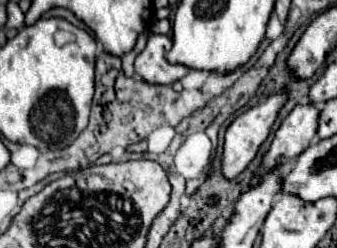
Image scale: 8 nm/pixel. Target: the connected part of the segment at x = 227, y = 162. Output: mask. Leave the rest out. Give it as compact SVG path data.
M285 93L267 97L261 103L257 103L255 107L251 107L247 111L243 111L241 115L237 115L233 119L233 123L227 127L227 131L225 131L225 143L223 143L223 157L221 157L221 173L223 173L223 177L227 181L235 179L251 163L251 159L257 155L261 143L269 137L269 131L271 131L275 119L277 119L277 113L283 107L285 99L287 99Z

